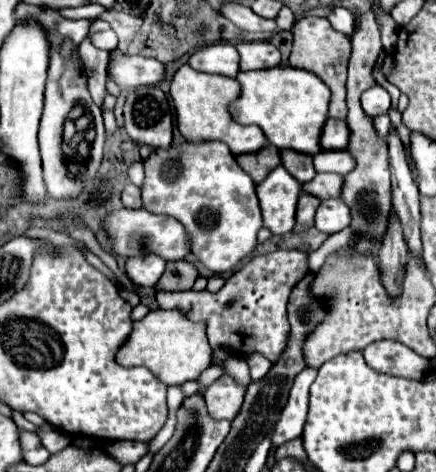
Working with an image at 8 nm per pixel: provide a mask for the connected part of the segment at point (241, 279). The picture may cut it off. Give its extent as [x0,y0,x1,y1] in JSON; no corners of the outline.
[155,250,307,362]

